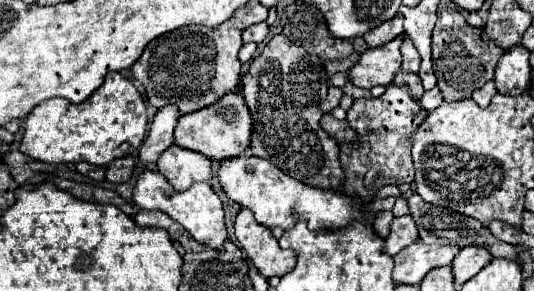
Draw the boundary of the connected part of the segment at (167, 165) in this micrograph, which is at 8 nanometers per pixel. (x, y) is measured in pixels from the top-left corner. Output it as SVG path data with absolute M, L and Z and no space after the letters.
M172 144L158 160L158 172L164 174L174 190L188 190L196 182L210 182L212 160Z

